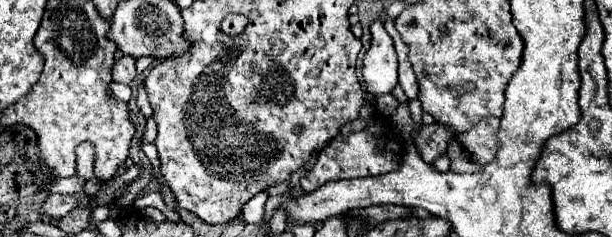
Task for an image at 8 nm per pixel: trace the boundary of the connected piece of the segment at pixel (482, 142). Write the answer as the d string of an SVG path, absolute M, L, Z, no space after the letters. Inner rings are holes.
M484 119L484 123L478 123L478 127L472 127L470 131L462 133L458 141L478 163L486 165L494 161L500 149L498 131L500 131L500 119Z

